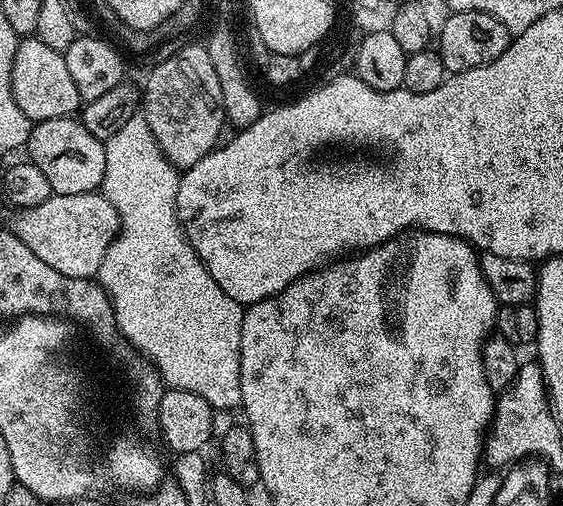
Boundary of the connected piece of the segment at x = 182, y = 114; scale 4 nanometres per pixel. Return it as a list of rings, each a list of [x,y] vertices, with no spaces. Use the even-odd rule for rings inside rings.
[[[187,44],[177,49],[148,74],[147,89],[141,92],[141,115],[174,168],[189,169],[215,149],[225,129],[225,117],[221,82],[217,82],[217,70],[213,70],[211,53],[204,45]]]

